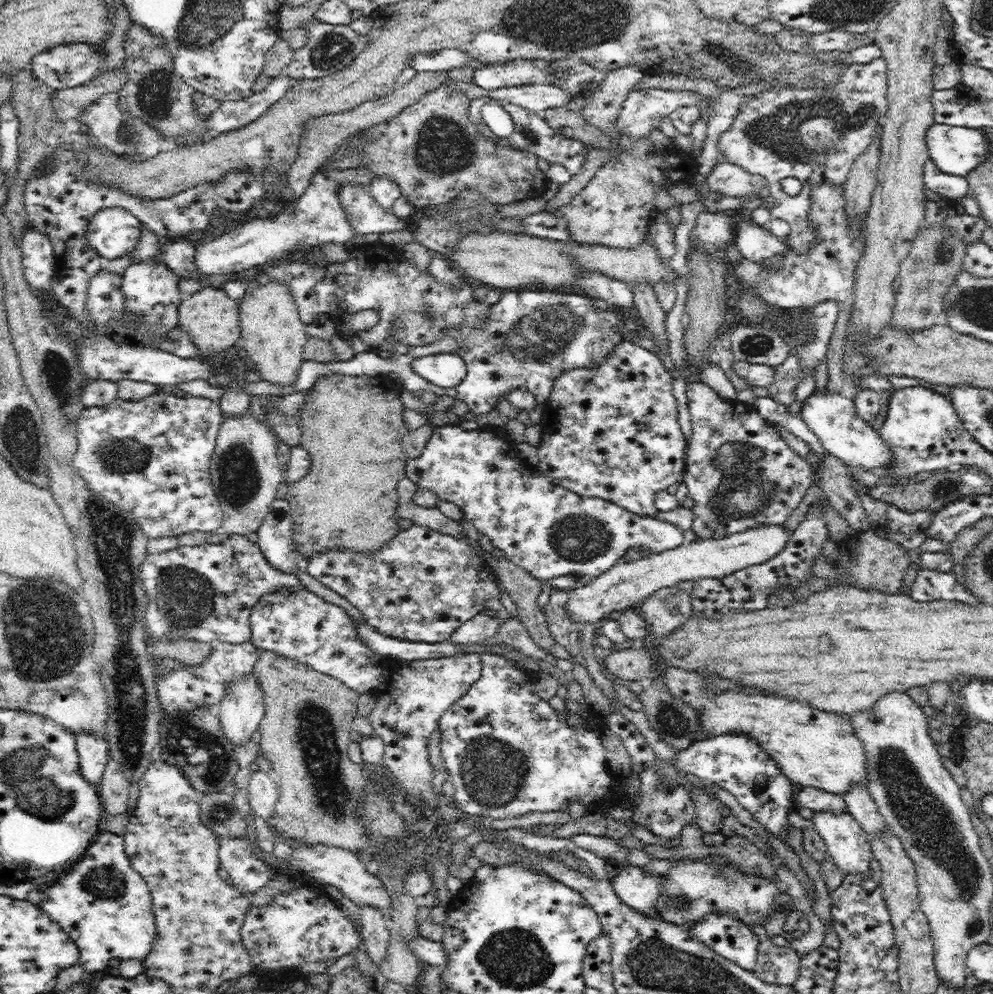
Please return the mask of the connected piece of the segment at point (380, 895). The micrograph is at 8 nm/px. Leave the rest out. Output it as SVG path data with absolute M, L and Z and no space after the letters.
M317 843L316 845L300 844L294 849L285 844L274 849L274 857L278 862L286 862L301 866L303 872L314 880L322 882L325 886L336 886L343 892L343 896L348 896L359 906L377 906L382 912L387 913L392 904L392 897L388 896L382 881L366 869L366 859L357 855L355 852L336 847Z

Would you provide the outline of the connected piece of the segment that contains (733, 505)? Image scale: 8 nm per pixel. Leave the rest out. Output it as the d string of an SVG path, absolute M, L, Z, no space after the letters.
M702 382L688 383L685 393L691 414L692 436L687 444L683 481L694 500L691 529L696 533L695 540L720 538L761 525L784 524L802 502L808 488L817 481L810 463L786 444L775 424L764 420L756 407L735 398L720 398L710 385Z

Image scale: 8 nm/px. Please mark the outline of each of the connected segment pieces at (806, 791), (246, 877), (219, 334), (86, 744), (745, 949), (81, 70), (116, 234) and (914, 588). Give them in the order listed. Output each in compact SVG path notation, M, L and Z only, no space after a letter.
M799 786L794 796L794 806L808 808L814 813L830 812L839 814L847 811L842 793L835 794L820 788Z
M246 838L220 839L219 862L230 874L230 883L246 894L258 892L274 878L275 869L258 860Z
M205 286L202 290L190 294L188 299L180 303L178 319L178 328L188 334L190 341L200 349L200 354L196 357L201 360L214 358L222 351L241 344L239 302L231 300L223 288Z
M80 733L75 736L76 752L80 757L80 773L88 783L99 784L108 762L107 735Z
M708 914L708 918L702 918L698 924L690 927L692 934L700 939L708 948L716 951L716 954L735 962L744 970L753 971L757 962L758 947L760 941L746 924L737 922L730 914Z
M77 42L62 43L53 46L51 49L39 52L32 58L32 63L29 66L36 79L46 83L54 90L60 90L82 86L94 80L105 70L105 65L105 53L98 53L98 50L88 43Z
M102 208L90 218L86 239L103 262L131 254L144 226L129 210Z
M923 567L918 568L916 579L910 586L908 594L920 602L954 599L974 604L977 600L967 587L958 583L957 574L953 570L943 573Z

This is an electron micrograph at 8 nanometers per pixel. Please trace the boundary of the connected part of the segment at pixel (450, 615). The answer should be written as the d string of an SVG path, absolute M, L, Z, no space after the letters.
M413 524L372 552L356 552L345 548L316 552L303 561L302 567L310 576L356 606L366 622L380 634L412 642L444 642L466 620L480 613L488 598L500 599L499 584L491 567L468 542L468 537L456 538L427 526Z

